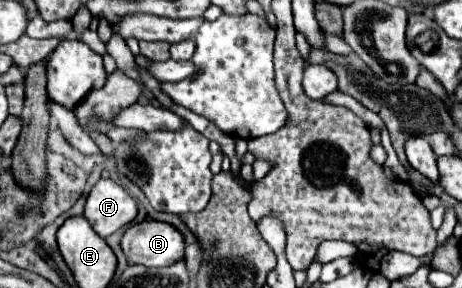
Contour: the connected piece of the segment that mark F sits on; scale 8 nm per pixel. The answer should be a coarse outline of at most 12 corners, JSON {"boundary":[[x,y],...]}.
{"boundary":[[112,179],[86,199],[86,219],[108,237],[134,221],[136,201]]}

